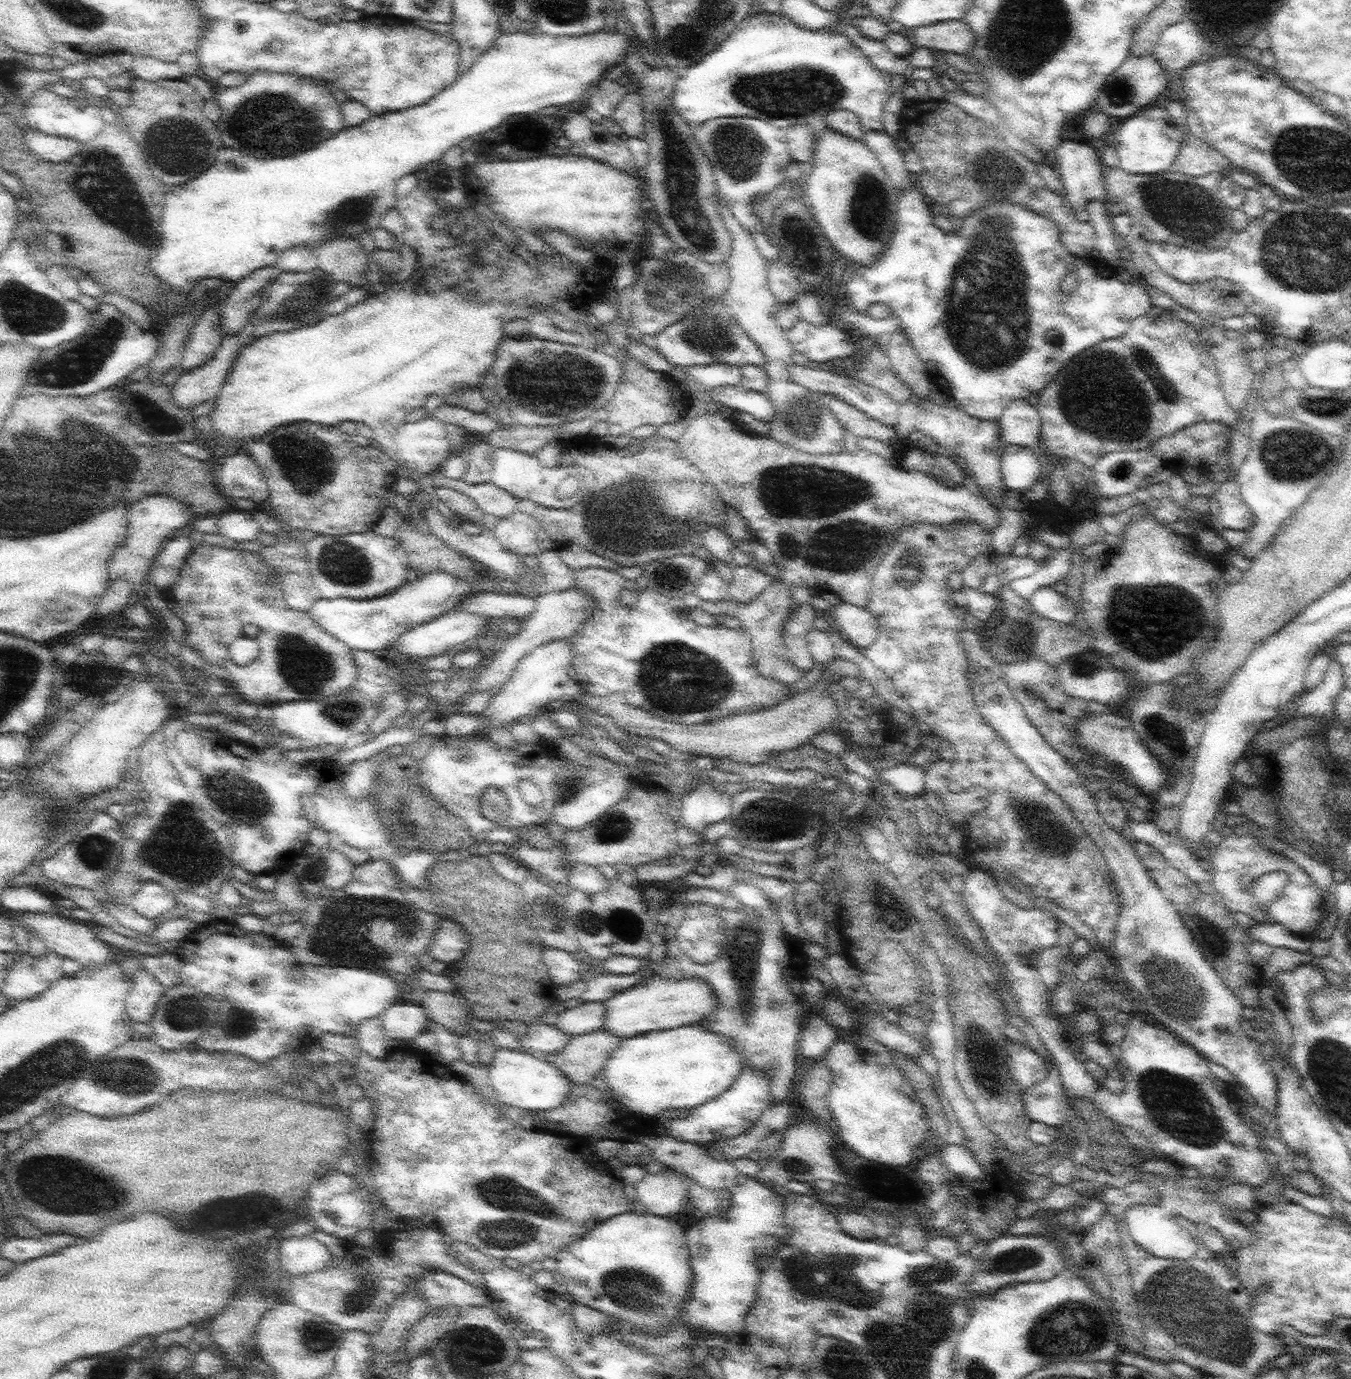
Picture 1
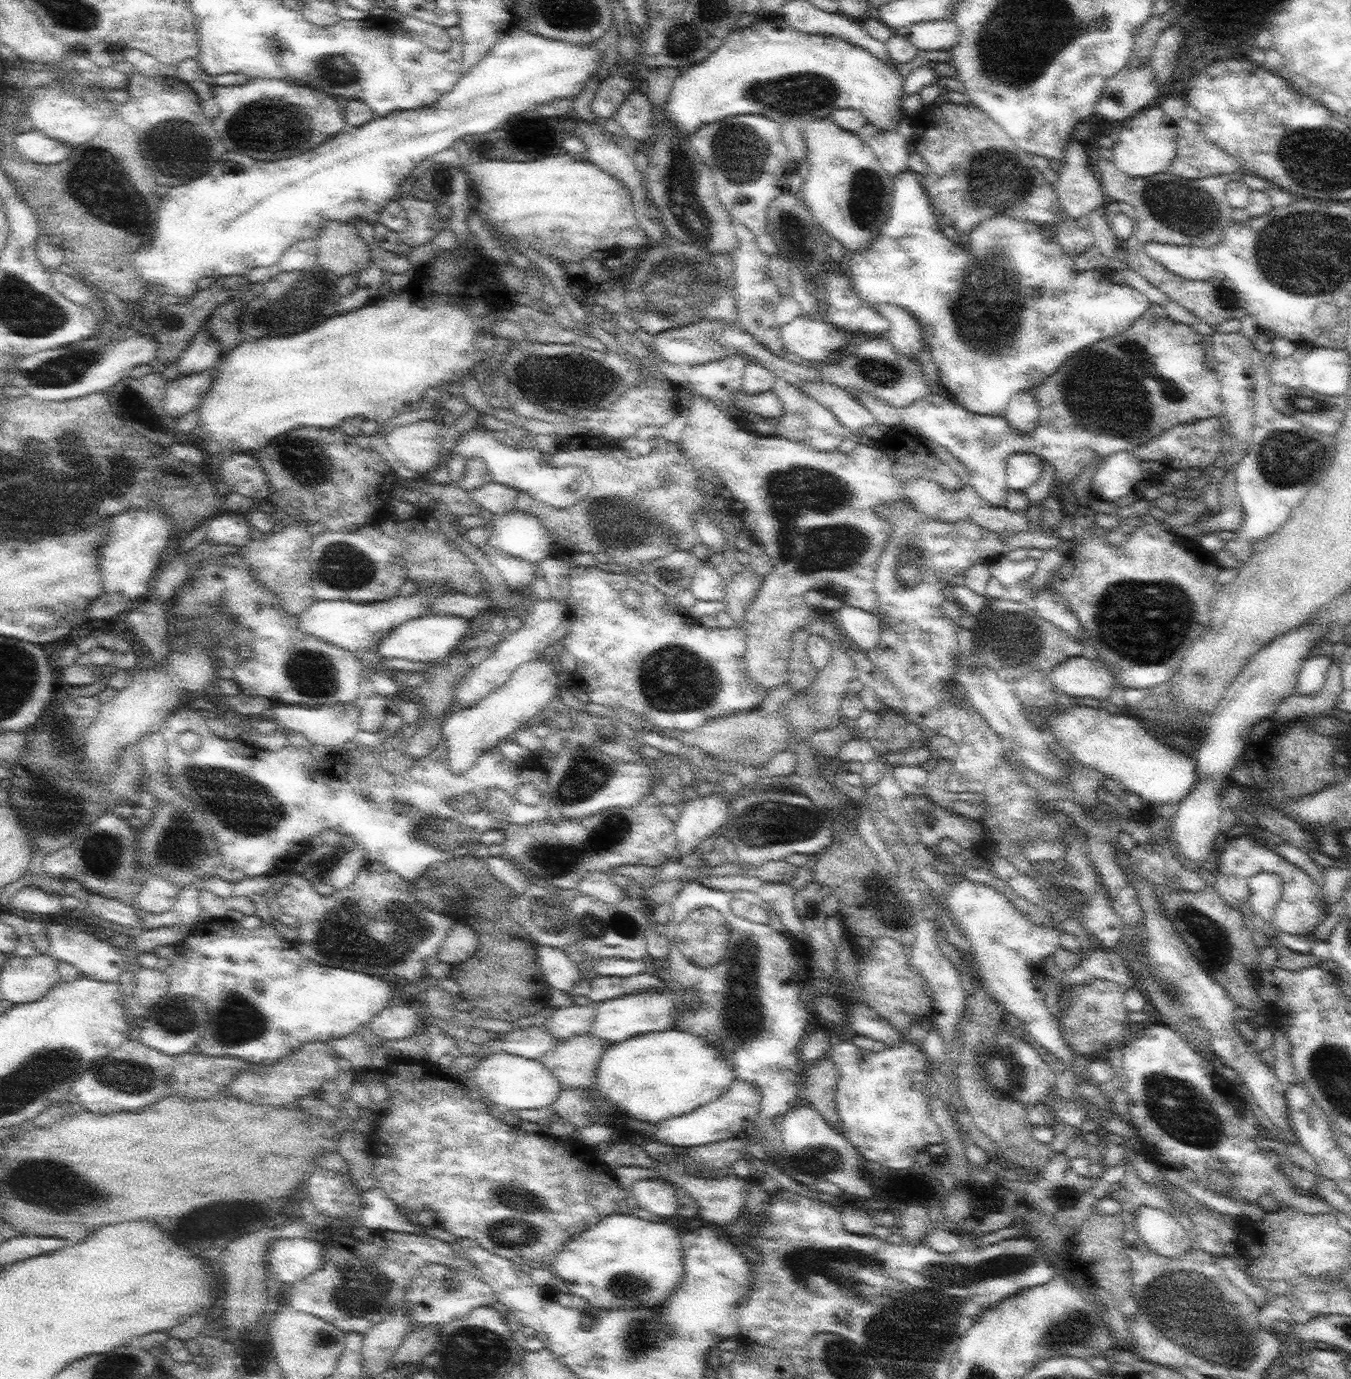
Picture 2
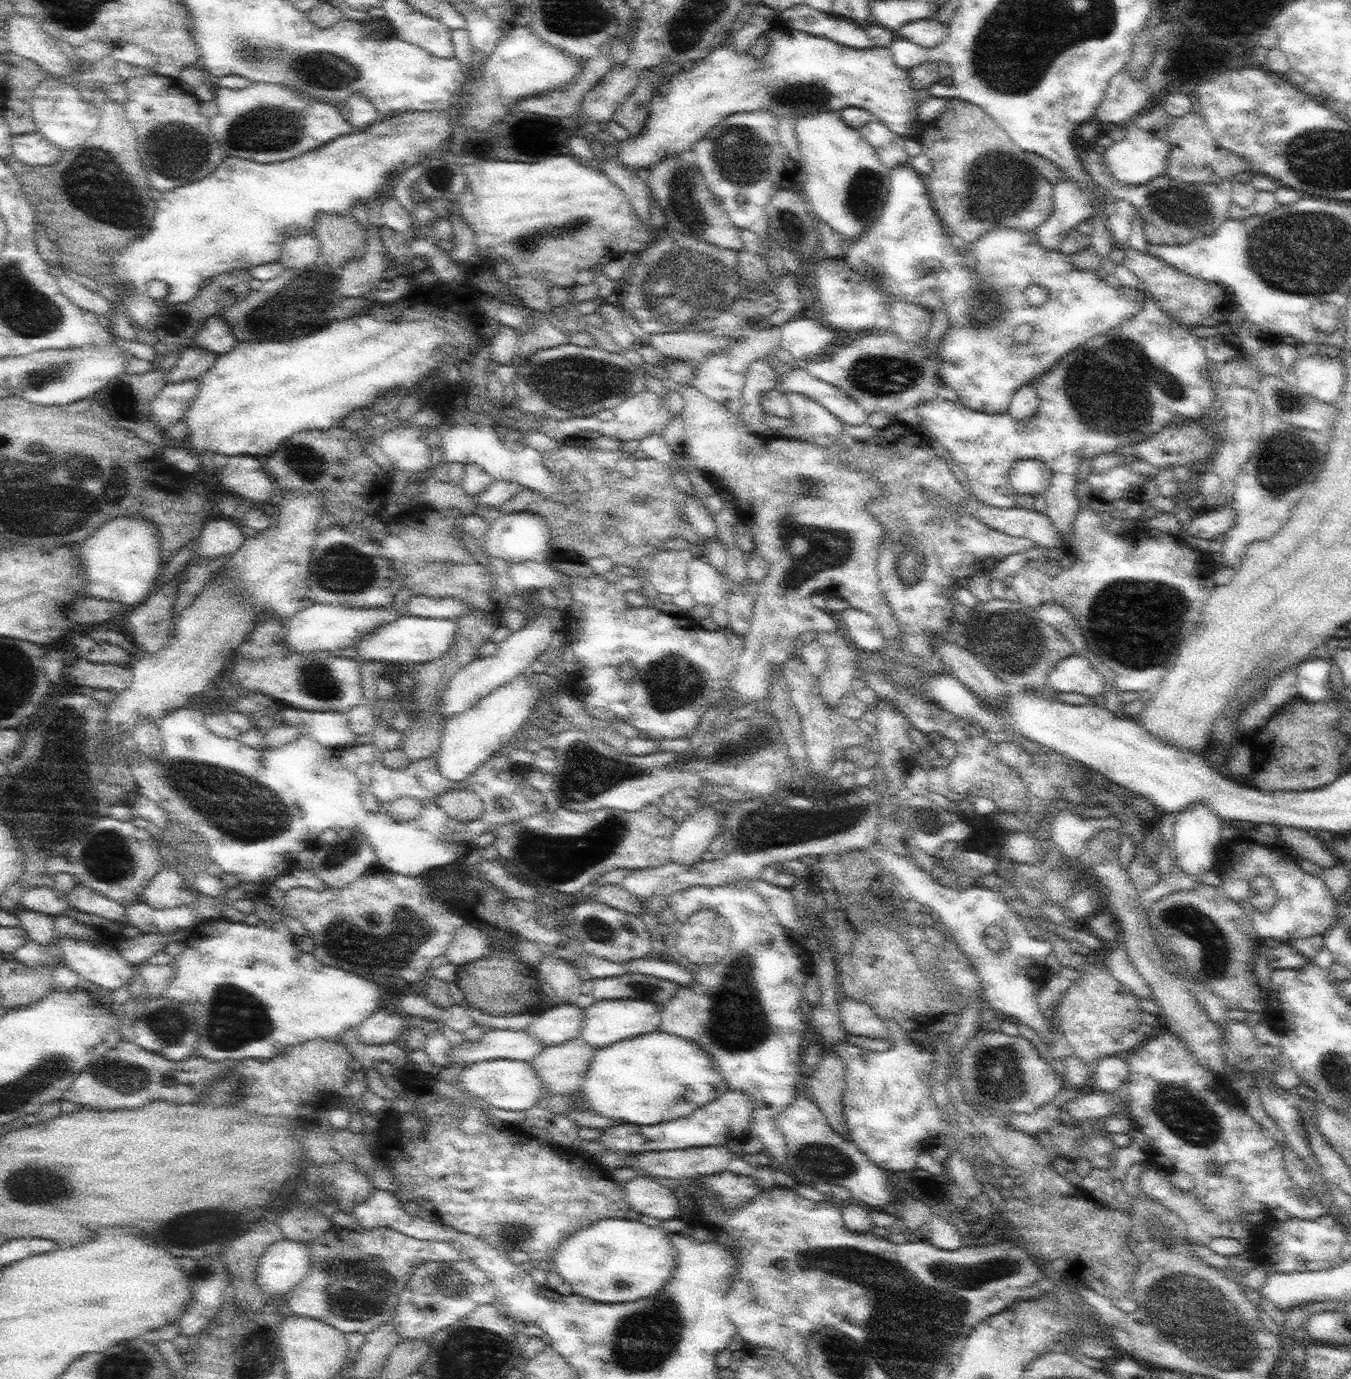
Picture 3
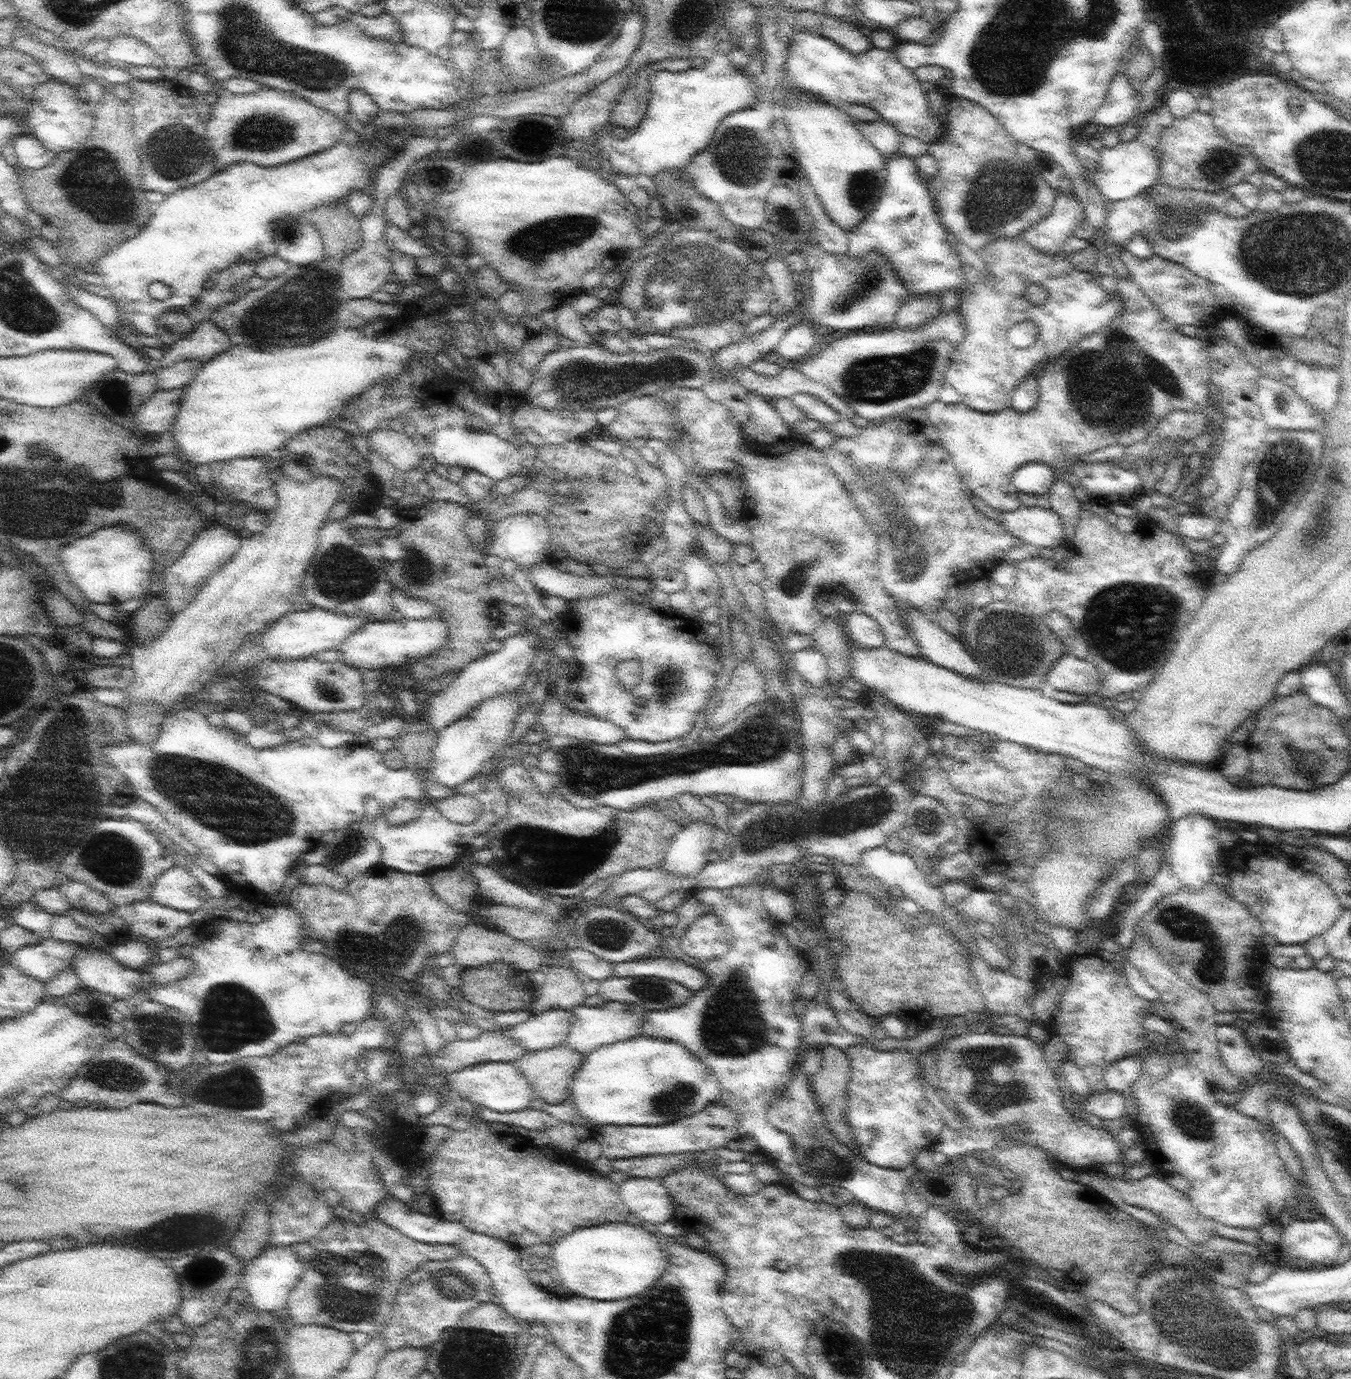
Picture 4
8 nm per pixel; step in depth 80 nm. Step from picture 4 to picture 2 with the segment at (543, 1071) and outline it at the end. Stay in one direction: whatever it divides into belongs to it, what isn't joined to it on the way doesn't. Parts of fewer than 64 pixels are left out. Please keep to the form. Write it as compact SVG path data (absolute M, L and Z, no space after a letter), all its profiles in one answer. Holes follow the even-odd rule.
M588 1033L558 1043L556 1048L546 1052L540 1058L540 1062L542 1062L544 1068L548 1068L554 1074L554 1078L558 1078L562 1090L578 1088L594 1092L596 1071L598 1071L598 1065L600 1065L600 1059L602 1059L602 1052L608 1050L611 1045L611 1042L596 1038Z

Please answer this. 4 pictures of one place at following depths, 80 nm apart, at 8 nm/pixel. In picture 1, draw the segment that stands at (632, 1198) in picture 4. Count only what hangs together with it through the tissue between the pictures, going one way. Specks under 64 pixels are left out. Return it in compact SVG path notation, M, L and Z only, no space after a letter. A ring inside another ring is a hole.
M670 1167L666 1172L647 1173L635 1184L634 1202L642 1202L646 1210L658 1216L679 1216L684 1212L683 1206L689 1201L689 1184L676 1169Z

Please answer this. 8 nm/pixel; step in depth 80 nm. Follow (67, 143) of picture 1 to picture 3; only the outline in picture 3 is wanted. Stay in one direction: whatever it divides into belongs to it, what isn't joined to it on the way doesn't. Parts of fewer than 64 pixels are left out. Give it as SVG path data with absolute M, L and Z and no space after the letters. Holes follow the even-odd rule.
M40 133L13 136L13 153L20 162L30 166L47 166L58 163L64 151L44 139Z

